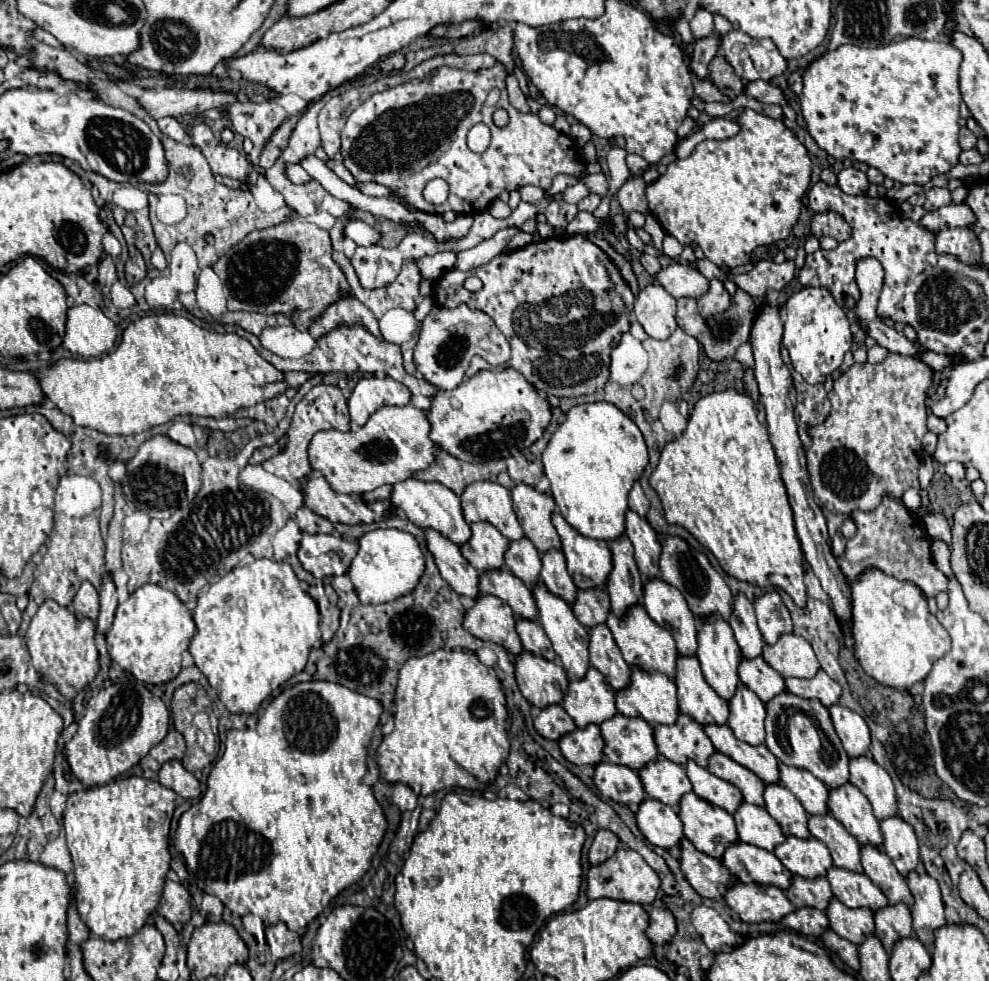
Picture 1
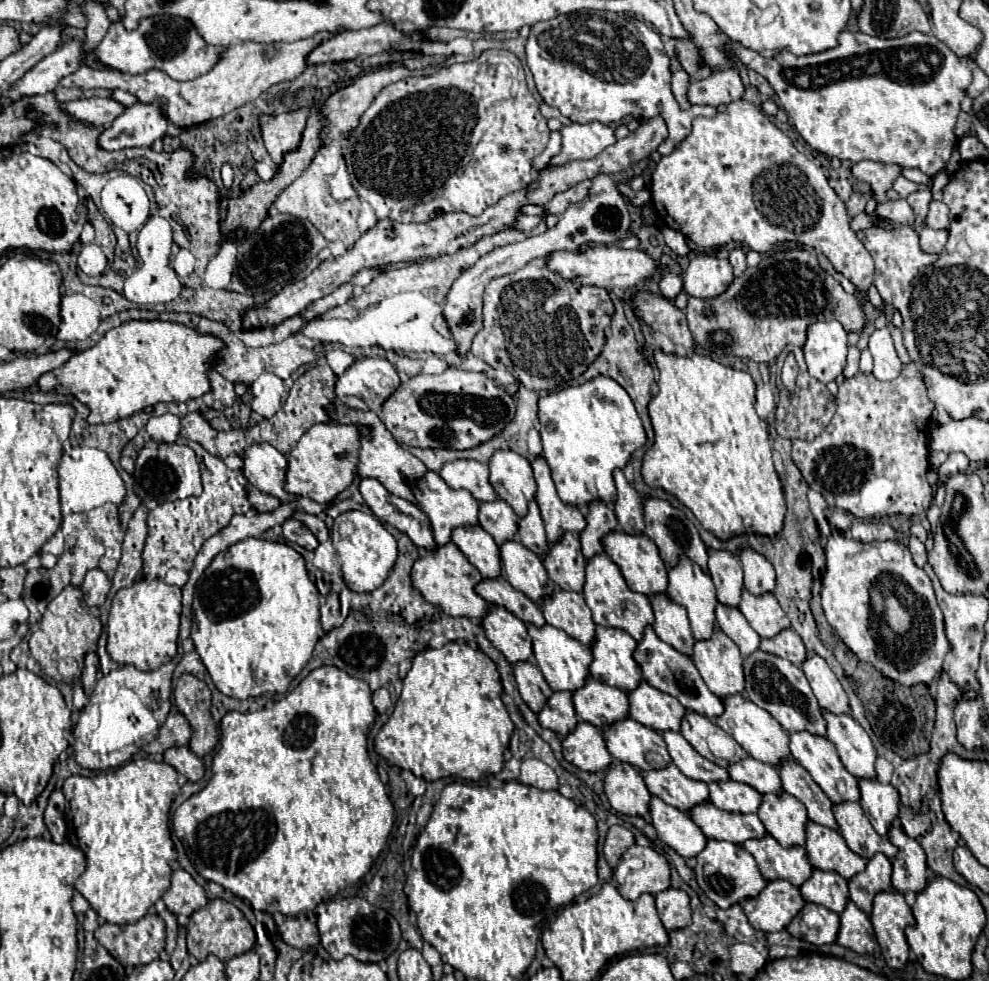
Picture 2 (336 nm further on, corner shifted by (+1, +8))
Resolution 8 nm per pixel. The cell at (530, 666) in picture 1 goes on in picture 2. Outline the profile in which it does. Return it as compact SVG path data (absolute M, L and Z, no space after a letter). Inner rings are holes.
M492 606L482 624L486 630L486 638L506 656L510 664L526 662L534 654L526 624L506 608Z

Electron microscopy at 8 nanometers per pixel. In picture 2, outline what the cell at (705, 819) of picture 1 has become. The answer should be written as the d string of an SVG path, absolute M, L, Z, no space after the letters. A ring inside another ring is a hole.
M674 764L664 770L650 770L644 774L644 782L654 796L686 814L710 798L708 784L684 776Z

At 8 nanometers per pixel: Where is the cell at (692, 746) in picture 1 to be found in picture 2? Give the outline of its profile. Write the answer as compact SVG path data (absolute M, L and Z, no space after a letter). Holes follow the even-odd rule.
M642 682L634 692L628 694L630 698L630 718L656 730L656 732L680 732L682 718L686 716L686 708L648 682Z

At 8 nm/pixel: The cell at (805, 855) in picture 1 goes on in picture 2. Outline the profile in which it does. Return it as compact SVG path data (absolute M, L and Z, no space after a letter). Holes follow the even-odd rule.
M786 792L780 796L764 794L758 818L766 826L768 834L772 834L772 838L776 838L784 848L806 844L808 814L804 804L794 796Z

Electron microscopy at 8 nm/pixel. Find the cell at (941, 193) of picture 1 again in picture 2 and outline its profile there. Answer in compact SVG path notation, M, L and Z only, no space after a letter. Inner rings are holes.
M932 200L930 202L930 212L926 216L926 226L948 228L948 206L942 200Z

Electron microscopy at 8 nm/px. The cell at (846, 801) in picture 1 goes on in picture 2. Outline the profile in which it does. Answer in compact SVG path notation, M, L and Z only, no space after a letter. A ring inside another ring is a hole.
M796 732L790 734L790 750L794 760L804 766L808 770L808 774L814 778L814 782L824 790L824 794L834 802L834 804L842 804L842 802L858 802L860 800L860 788L858 788L858 778L854 778L840 762L838 752L834 748L834 744L826 738L814 736L810 732Z

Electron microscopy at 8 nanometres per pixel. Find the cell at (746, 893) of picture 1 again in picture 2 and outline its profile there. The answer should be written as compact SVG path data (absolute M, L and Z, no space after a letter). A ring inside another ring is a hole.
M708 840L706 848L696 856L696 868L694 868L696 880L700 890L722 910L742 904L748 898L756 898L768 884L768 880L760 874L760 868L750 852L746 852L744 846L730 844L730 842L718 842Z

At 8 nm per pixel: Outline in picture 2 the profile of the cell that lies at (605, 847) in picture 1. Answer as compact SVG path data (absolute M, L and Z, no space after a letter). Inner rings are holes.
M610 826L608 834L606 834L606 842L604 842L604 858L608 862L610 868L616 868L622 852L634 844L634 836L628 828L622 828L622 826Z

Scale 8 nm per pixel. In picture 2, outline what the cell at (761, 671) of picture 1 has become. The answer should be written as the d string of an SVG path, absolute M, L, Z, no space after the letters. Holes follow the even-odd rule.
M724 604L716 606L718 628L740 648L742 658L748 658L754 650L760 648L760 636L752 630L738 608L726 608Z

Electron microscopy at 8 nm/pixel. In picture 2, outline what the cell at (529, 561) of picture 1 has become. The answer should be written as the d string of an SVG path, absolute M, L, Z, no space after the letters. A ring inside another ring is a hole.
M504 500L482 502L478 520L480 520L480 526L494 538L498 546L516 538L518 516Z

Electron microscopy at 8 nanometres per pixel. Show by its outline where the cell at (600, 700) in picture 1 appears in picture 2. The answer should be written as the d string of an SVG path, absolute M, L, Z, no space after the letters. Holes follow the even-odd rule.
M528 624L528 634L530 634L532 644L534 644L536 664L542 670L546 682L550 684L550 688L554 692L562 692L562 690L576 692L578 688L582 688L586 684L588 674L590 674L590 664L594 660L590 648L586 644L570 638L564 630L554 628L550 624L546 624L542 628L534 628L532 624Z

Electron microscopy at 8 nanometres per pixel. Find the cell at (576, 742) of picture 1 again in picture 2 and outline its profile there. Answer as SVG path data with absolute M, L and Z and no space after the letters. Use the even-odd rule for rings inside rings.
M556 692L552 698L546 702L542 712L538 714L538 720L542 728L550 728L552 732L560 734L562 738L574 732L578 724L578 714L572 704L572 694L570 692Z

